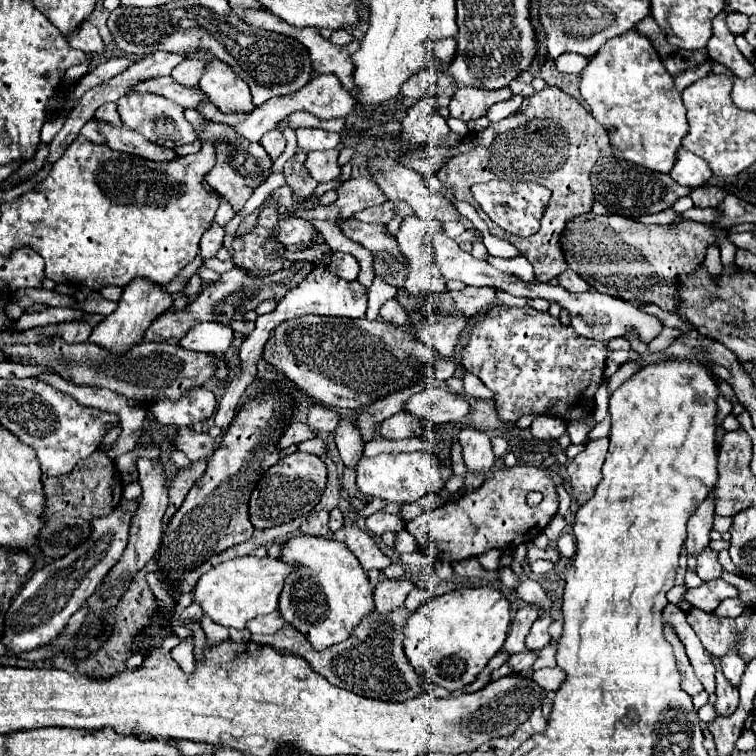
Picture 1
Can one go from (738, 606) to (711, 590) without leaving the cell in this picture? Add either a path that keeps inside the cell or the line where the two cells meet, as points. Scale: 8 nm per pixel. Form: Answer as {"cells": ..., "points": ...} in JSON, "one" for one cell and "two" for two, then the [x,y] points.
{"cells":"two","points":[[714,612],[723,600],[726,600],[727,598],[739,597]]}

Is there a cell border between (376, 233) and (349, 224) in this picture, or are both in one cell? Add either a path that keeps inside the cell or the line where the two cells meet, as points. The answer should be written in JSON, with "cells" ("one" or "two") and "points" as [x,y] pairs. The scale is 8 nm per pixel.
{"cells":"one","points":[[362,226]]}

